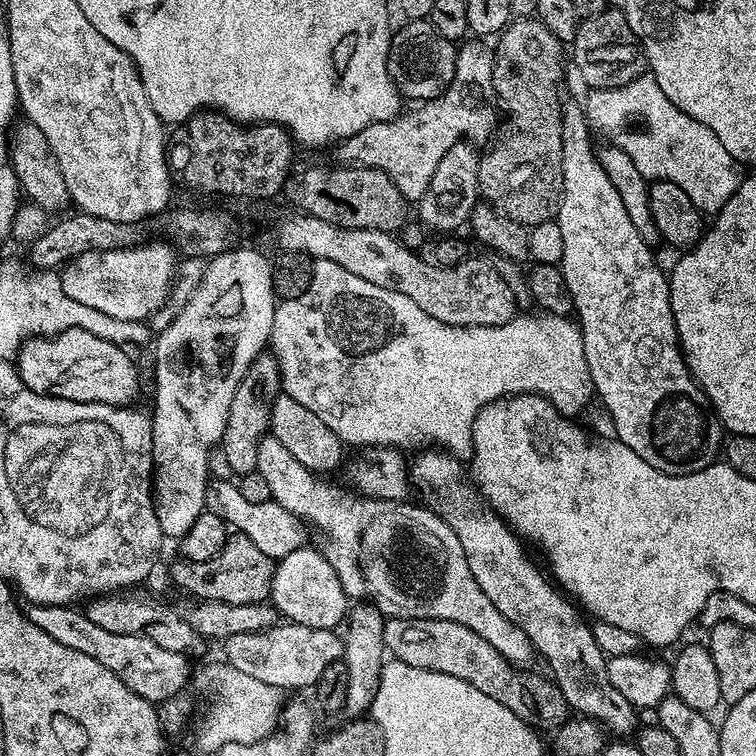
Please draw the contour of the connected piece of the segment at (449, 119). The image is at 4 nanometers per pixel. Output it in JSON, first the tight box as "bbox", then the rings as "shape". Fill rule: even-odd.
{"bbox":[334,90,500,202],"shape":[[[446,90],[436,99],[419,103],[410,112],[366,126],[365,130],[341,141],[334,151],[341,163],[382,170],[398,186],[405,200],[417,202],[428,190],[436,168],[451,146],[468,137],[480,148],[491,143],[499,127],[500,112],[492,106],[488,116],[472,116],[472,108],[479,104],[477,95],[461,98]]]}

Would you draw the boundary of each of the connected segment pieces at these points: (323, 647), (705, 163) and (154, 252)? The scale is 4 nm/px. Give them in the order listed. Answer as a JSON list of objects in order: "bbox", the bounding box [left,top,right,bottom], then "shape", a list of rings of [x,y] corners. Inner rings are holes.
[{"bbox":[223,622,344,690],"shape":[[[277,622],[274,627],[254,634],[234,634],[223,641],[223,659],[242,670],[248,677],[258,678],[269,686],[283,690],[311,689],[322,678],[322,670],[344,655],[341,637],[330,628],[311,628],[291,622]]]},{"bbox":[582,76,742,214],"shape":[[[639,76],[621,88],[593,88],[587,94],[588,101],[582,105],[589,125],[600,131],[609,145],[625,151],[648,182],[669,180],[682,186],[701,214],[720,212],[730,202],[742,179],[741,165],[706,126],[691,120],[658,90],[653,76]]]},{"bbox":[58,240,178,321],"shape":[[[151,240],[133,248],[87,252],[72,257],[58,272],[62,288],[72,299],[114,319],[147,321],[155,317],[156,311],[169,303],[168,292],[170,296],[178,276],[178,252],[173,245],[172,249],[160,240]]]}]

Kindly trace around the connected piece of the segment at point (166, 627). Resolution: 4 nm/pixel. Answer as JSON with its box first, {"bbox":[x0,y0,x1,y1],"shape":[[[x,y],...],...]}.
{"bbox":[86,590,206,658],"shape":[[[113,590],[107,594],[97,595],[86,607],[86,615],[90,622],[102,626],[102,630],[110,630],[110,634],[130,634],[138,638],[150,638],[150,642],[162,646],[162,650],[174,650],[189,658],[200,656],[206,647],[203,636],[194,630],[184,616],[175,612],[168,604],[158,604],[148,596],[139,596],[136,590]]]}

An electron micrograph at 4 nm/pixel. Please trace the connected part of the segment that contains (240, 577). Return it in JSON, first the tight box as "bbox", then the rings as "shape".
{"bbox":[172,534,274,604],"shape":[[[241,534],[229,535],[224,543],[220,555],[210,558],[206,562],[194,562],[176,558],[172,564],[172,580],[185,592],[196,600],[217,600],[227,604],[258,604],[269,599],[272,591],[272,573],[274,561],[250,538]]]}

